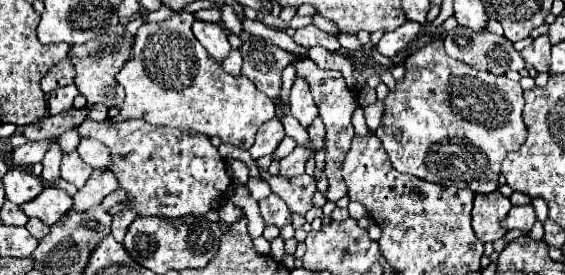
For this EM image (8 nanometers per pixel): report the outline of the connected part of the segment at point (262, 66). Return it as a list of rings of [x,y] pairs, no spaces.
[[[251,37],[241,45],[241,57],[241,75],[253,81],[275,105],[281,105],[281,71],[293,61],[293,55],[275,47],[271,41]]]

